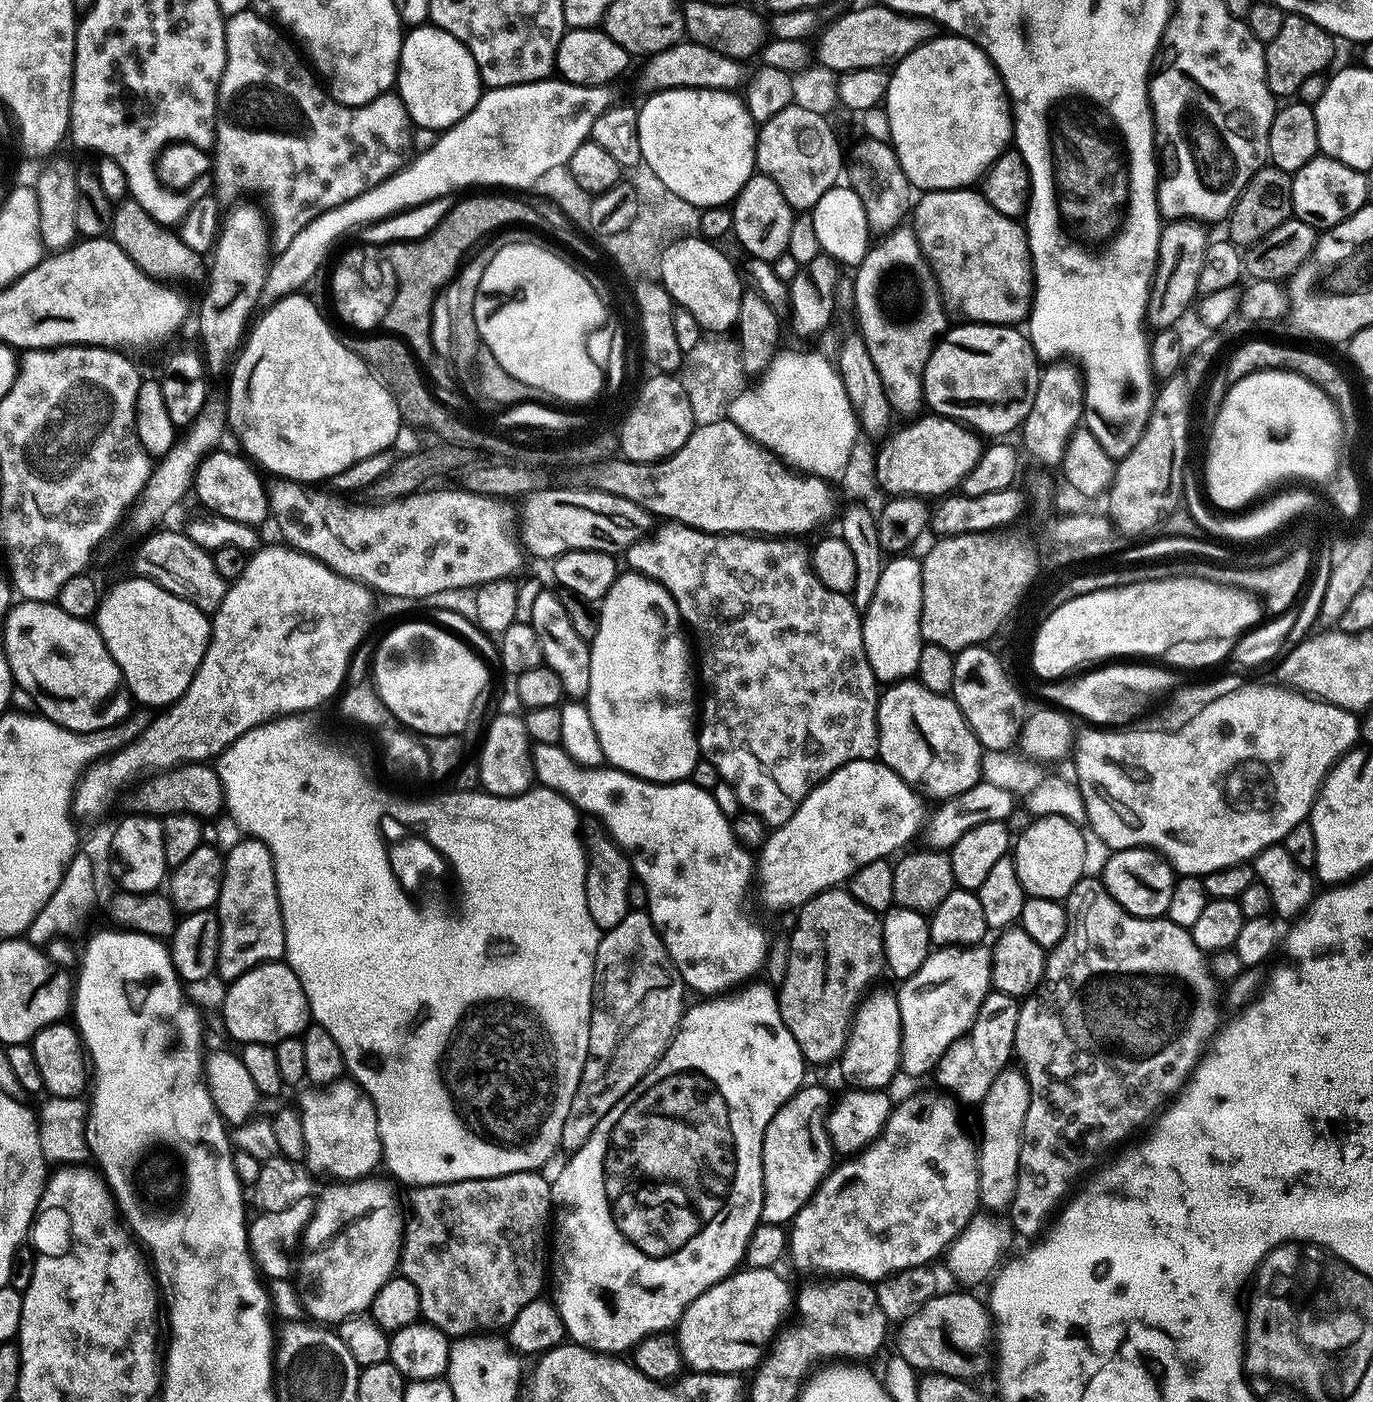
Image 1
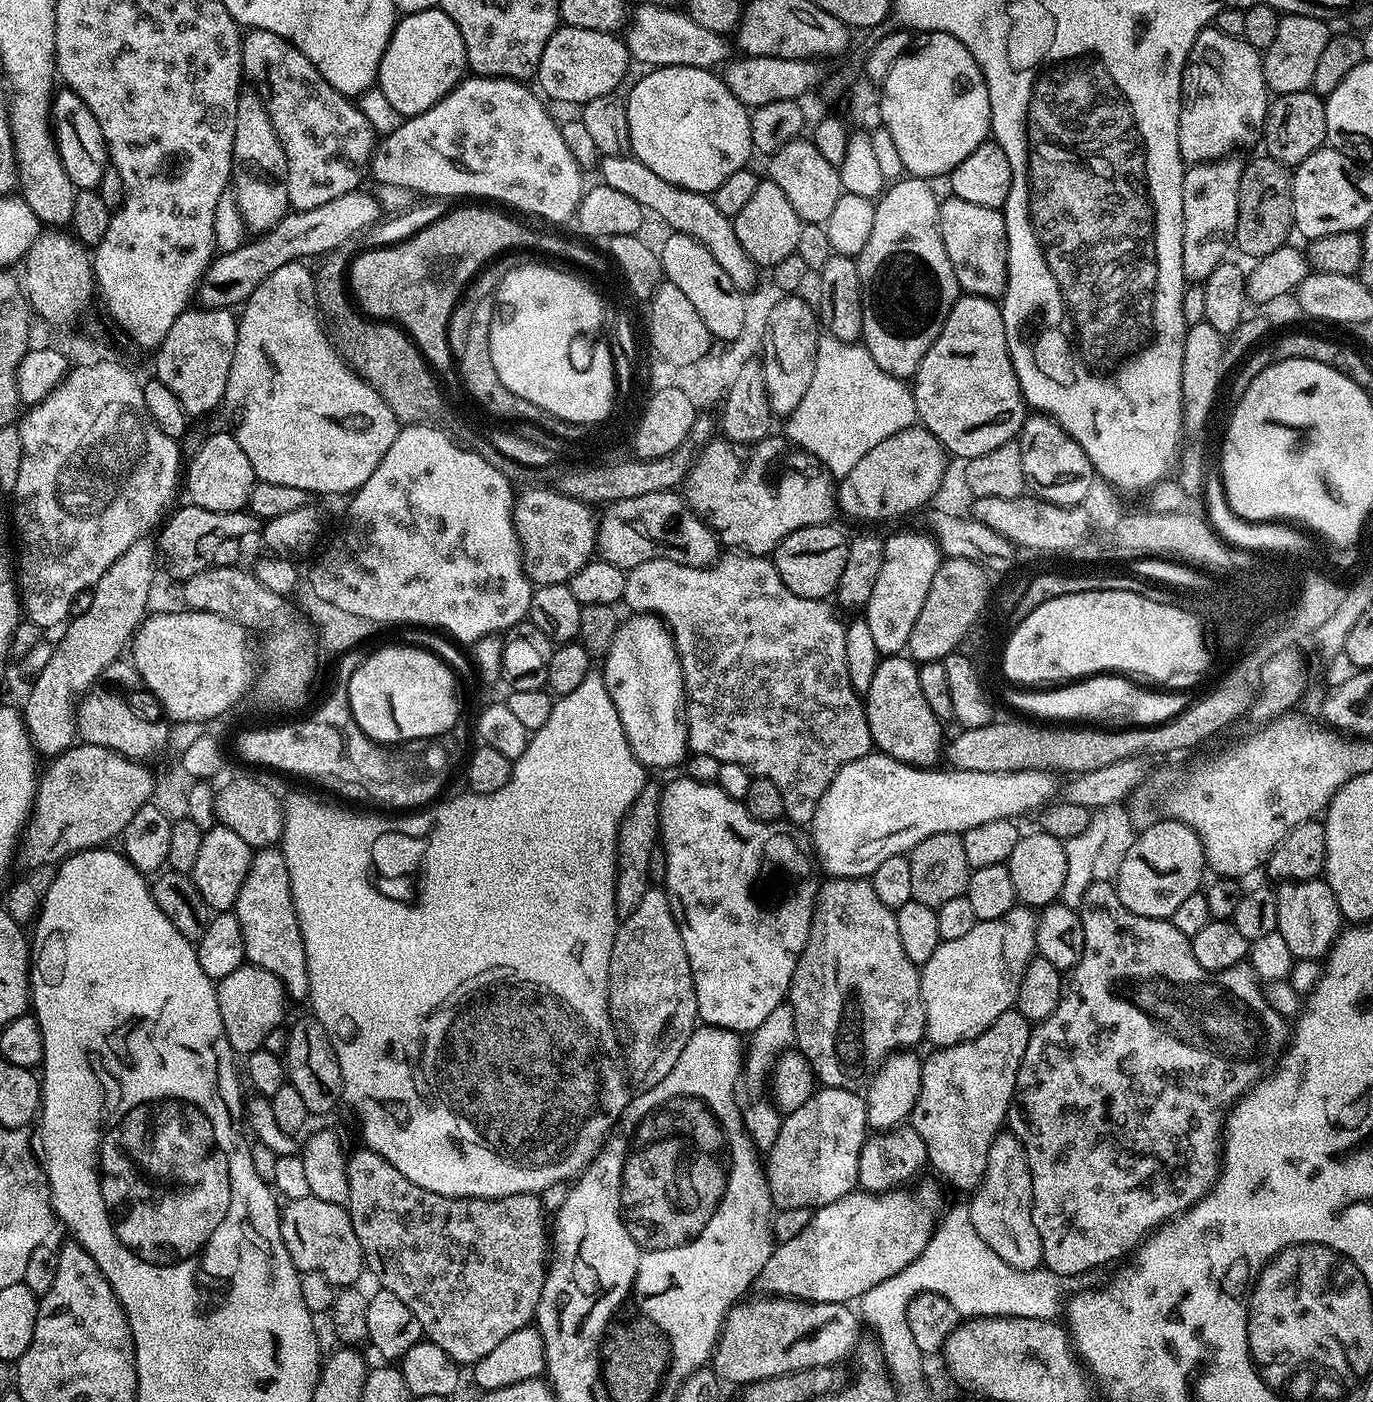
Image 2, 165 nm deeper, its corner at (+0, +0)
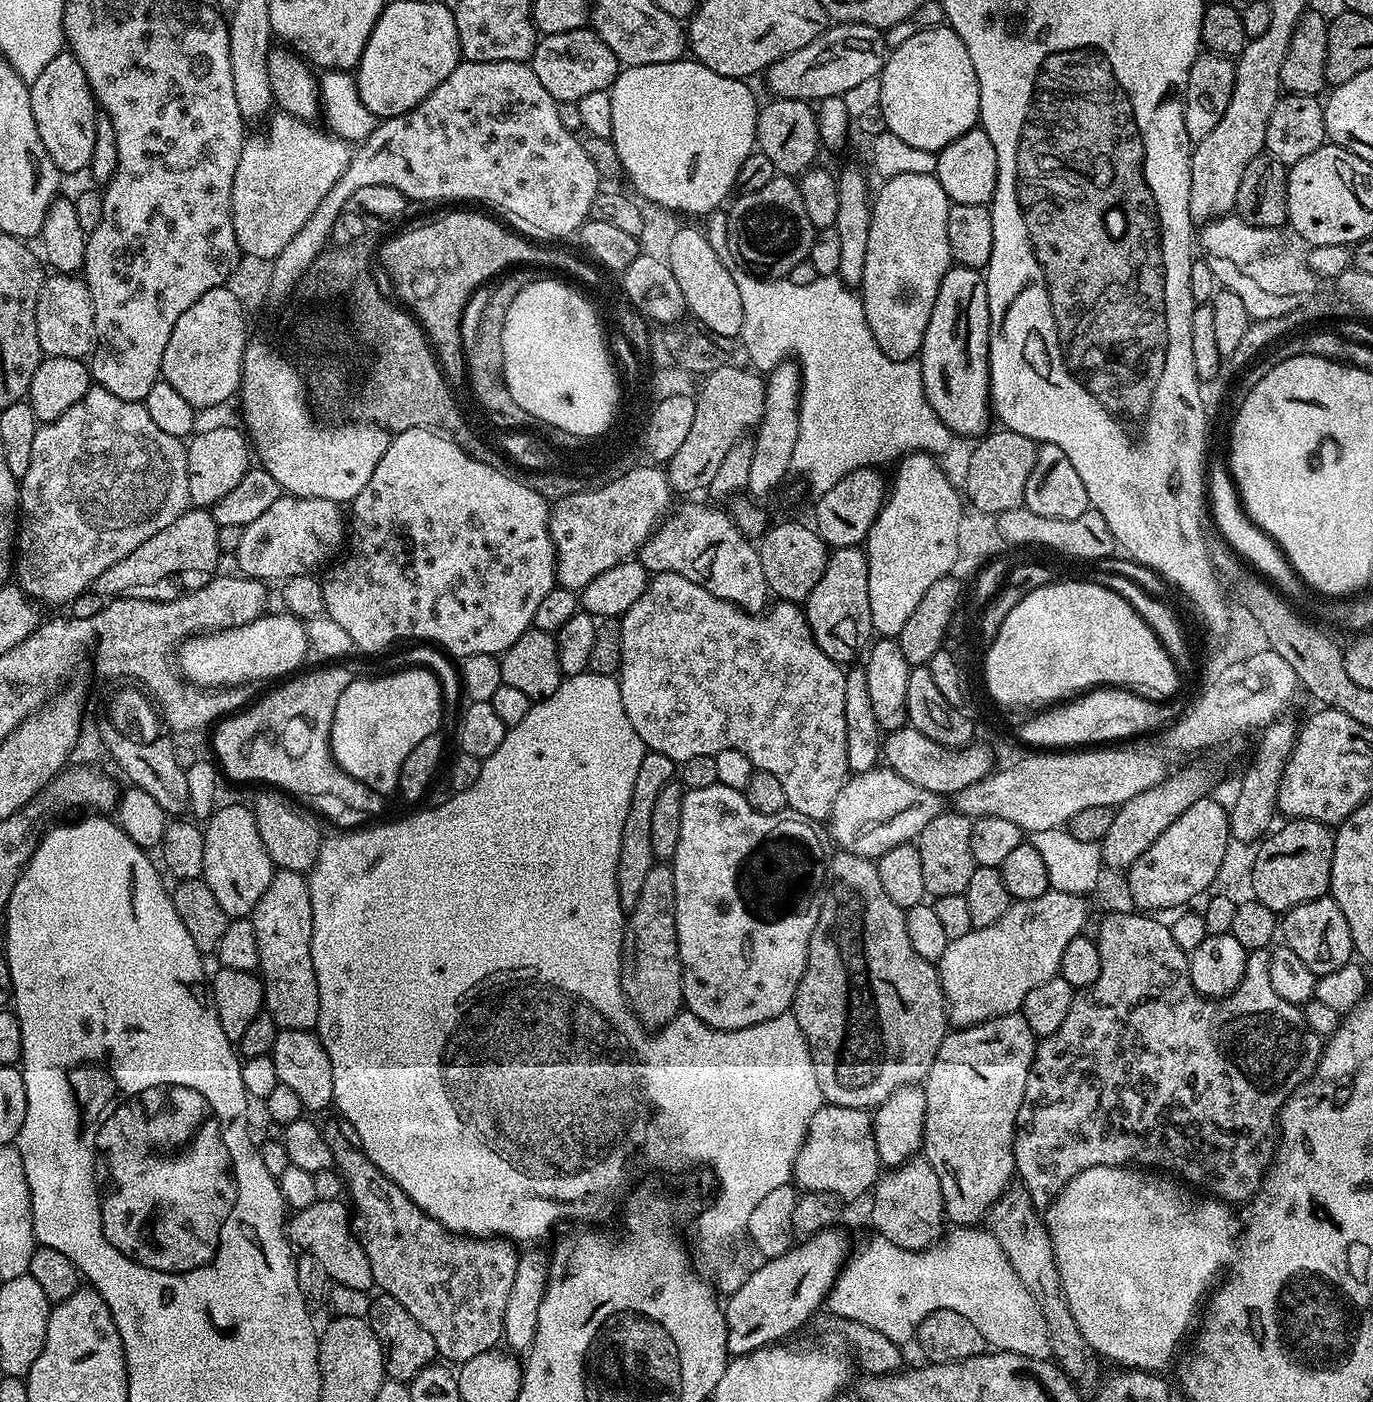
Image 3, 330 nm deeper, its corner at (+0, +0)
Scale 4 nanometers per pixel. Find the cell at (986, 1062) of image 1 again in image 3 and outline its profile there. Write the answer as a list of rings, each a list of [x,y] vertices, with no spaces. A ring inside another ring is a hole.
[[[1023,1014],[1010,1016],[995,1016],[981,1024],[973,1024],[971,1028],[962,1028],[949,1031],[944,1037],[942,1046],[938,1046],[938,1054],[934,1058],[934,1066],[930,1066],[928,1076],[922,1081],[926,1094],[926,1122],[924,1123],[924,1159],[934,1166],[934,1174],[938,1174],[938,1182],[942,1185],[942,1198],[944,1199],[944,1215],[953,1225],[976,1226],[987,1217],[988,1211],[1000,1201],[1000,1196],[1007,1192],[1016,1176],[1016,1163],[1014,1162],[1014,1138],[1016,1137],[1016,1119],[1018,1106],[1022,1106],[1022,1094],[1026,1094],[1026,1078],[1030,1074],[1032,1059],[1036,1053],[1038,1037],[1026,1026]]]

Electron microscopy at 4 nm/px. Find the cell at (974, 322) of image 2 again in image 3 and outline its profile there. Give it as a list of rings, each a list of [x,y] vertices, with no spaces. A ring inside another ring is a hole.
[[[956,264],[940,279],[938,298],[934,298],[930,326],[926,326],[918,359],[922,386],[930,406],[934,406],[934,414],[938,414],[957,437],[979,438],[989,431],[988,419],[991,421],[994,416],[990,403],[989,350],[990,302],[984,272]]]

